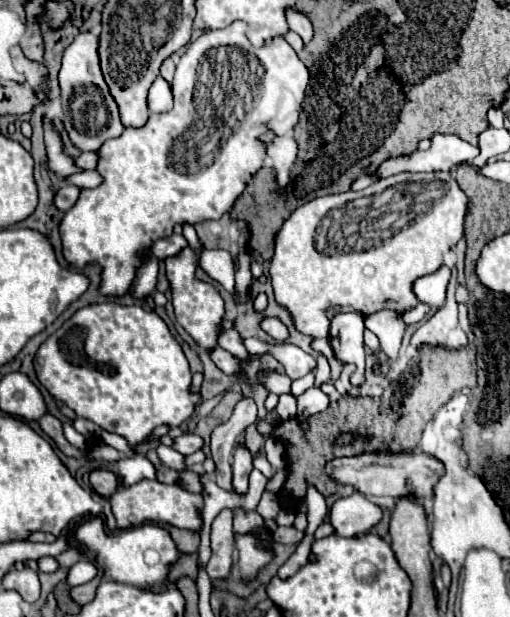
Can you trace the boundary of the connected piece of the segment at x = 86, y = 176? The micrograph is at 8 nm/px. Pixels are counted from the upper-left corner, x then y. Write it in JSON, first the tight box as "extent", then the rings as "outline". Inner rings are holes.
{"extent":[77,170,101,188],"outline":[[[95,170],[77,172],[77,186],[79,188],[95,188],[101,184],[101,176]]]}

